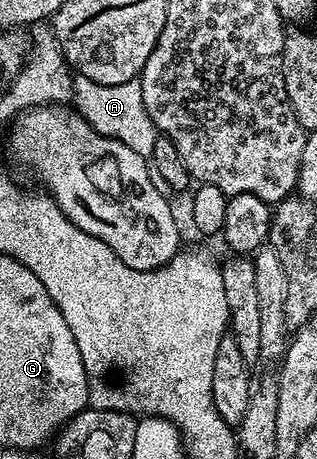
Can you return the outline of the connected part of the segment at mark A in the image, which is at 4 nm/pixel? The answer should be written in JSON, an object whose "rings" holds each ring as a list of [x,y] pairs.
{"rings":[[[77,78],[71,89],[74,99],[76,95],[75,110],[98,133],[122,141],[122,145],[134,149],[134,153],[145,157],[151,156],[158,132],[144,108],[139,82],[124,82],[95,83],[92,79]]]}

